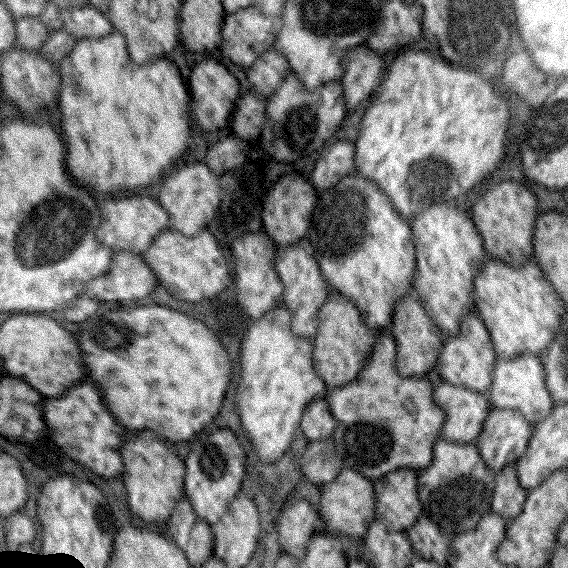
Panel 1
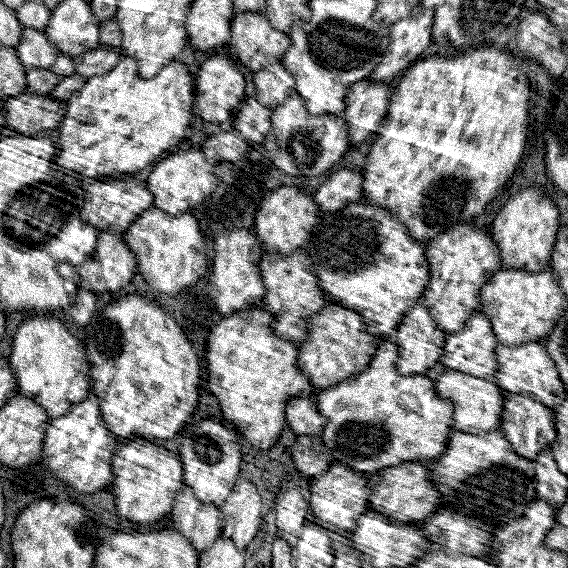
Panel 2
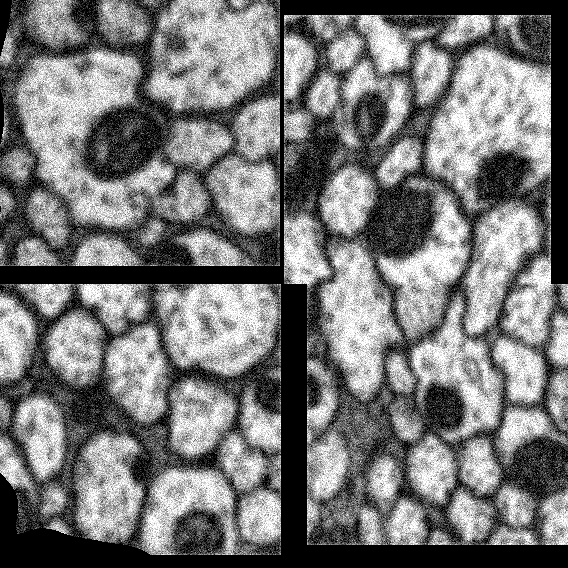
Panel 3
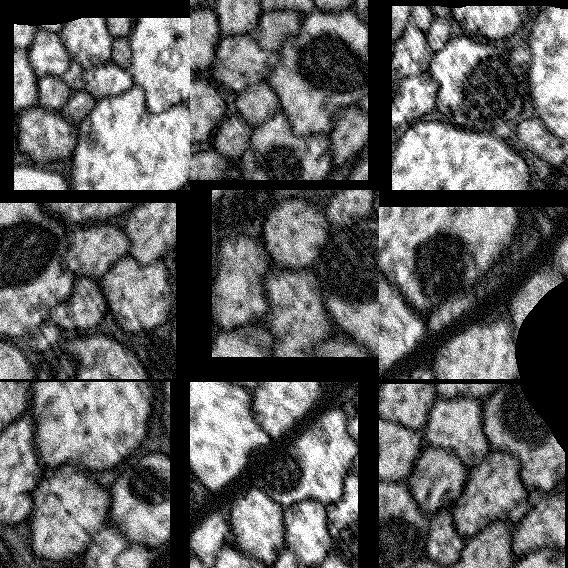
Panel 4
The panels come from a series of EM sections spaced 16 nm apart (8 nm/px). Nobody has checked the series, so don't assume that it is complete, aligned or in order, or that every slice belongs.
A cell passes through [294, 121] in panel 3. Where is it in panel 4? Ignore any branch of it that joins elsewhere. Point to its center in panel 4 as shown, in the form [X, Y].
[208, 166]

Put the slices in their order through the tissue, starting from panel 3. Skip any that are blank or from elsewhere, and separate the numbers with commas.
3, 2, 1, 4

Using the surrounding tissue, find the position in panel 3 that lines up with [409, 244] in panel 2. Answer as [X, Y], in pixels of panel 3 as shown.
[459, 220]

